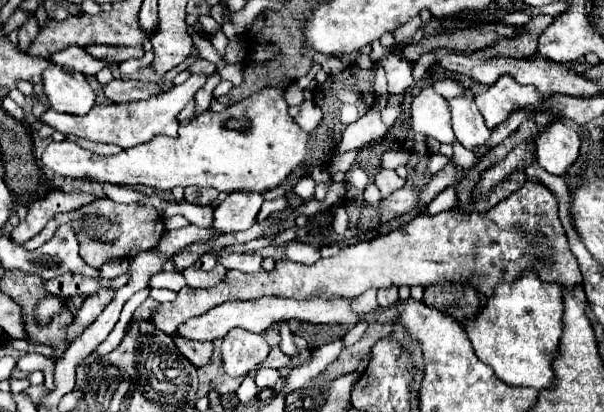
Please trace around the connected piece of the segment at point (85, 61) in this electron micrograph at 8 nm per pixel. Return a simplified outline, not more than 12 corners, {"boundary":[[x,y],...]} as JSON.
{"boundary":[[79,46],[61,50],[55,64],[83,74],[110,68],[121,79],[118,63],[91,58]]}

